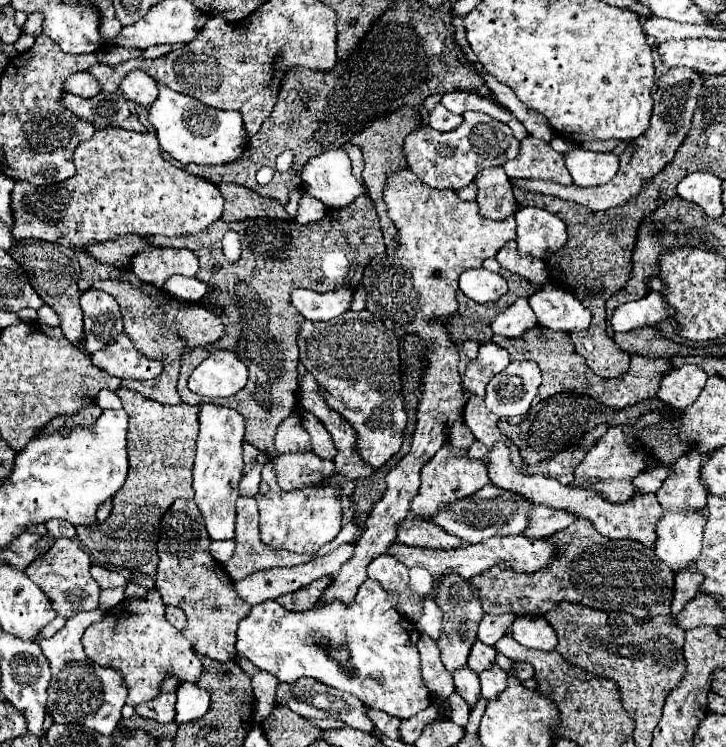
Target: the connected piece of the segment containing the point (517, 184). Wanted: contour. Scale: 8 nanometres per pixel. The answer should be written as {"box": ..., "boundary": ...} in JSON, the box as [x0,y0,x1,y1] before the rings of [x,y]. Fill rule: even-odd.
{"box":[510,68,704,210],"boundary":[[[672,68],[672,70],[668,70],[666,76],[660,78],[658,92],[654,94],[654,114],[650,120],[650,128],[642,136],[638,136],[626,144],[626,148],[620,154],[620,168],[618,168],[616,176],[612,178],[612,184],[608,182],[604,186],[594,186],[594,188],[578,188],[574,184],[560,186],[560,184],[548,182],[548,180],[510,180],[510,184],[514,188],[522,188],[526,192],[572,200],[572,202],[578,202],[592,210],[608,210],[618,204],[624,204],[626,200],[630,200],[632,196],[638,194],[638,190],[644,186],[644,182],[648,178],[658,174],[674,158],[676,148],[682,144],[686,132],[690,130],[690,120],[692,120],[696,104],[698,104],[702,82],[704,82],[702,76],[692,68]],[[670,92],[672,92],[672,98],[670,98],[672,102],[664,100],[666,94],[670,96]]]}

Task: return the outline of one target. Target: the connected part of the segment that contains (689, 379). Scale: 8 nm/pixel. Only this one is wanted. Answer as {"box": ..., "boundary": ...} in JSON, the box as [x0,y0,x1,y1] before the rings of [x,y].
{"box":[660,366,706,408],"boundary":[[[682,366],[678,370],[670,370],[660,382],[660,398],[662,402],[674,408],[690,406],[706,384],[706,372],[696,366]]]}

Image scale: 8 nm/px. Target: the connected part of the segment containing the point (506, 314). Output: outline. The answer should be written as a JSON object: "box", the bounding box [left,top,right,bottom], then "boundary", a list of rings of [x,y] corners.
{"box":[492,298,536,338],"boundary":[[[518,298],[510,308],[506,308],[494,322],[492,332],[508,338],[520,336],[524,330],[532,328],[536,324],[536,316],[528,304],[526,298]]]}

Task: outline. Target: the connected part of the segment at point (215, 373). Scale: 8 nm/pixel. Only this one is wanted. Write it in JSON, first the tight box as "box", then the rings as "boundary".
{"box":[190,350,246,396],"boundary":[[[222,350],[210,354],[190,374],[190,390],[200,396],[232,396],[246,386],[246,380],[246,366],[236,354]]]}

